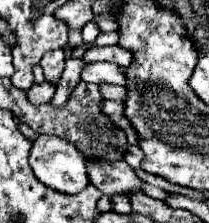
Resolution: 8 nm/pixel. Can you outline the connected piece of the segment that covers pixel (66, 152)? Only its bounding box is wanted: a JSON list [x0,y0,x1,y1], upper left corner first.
[29,134,91,194]

